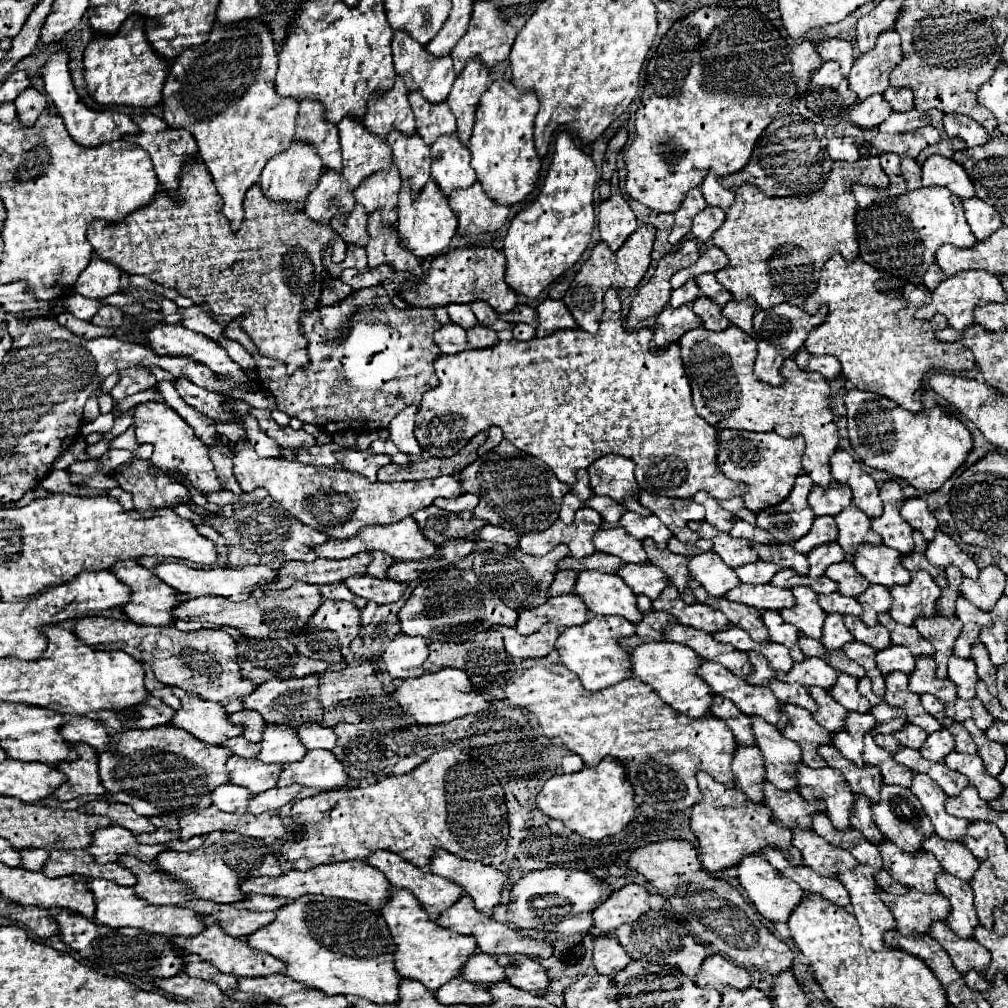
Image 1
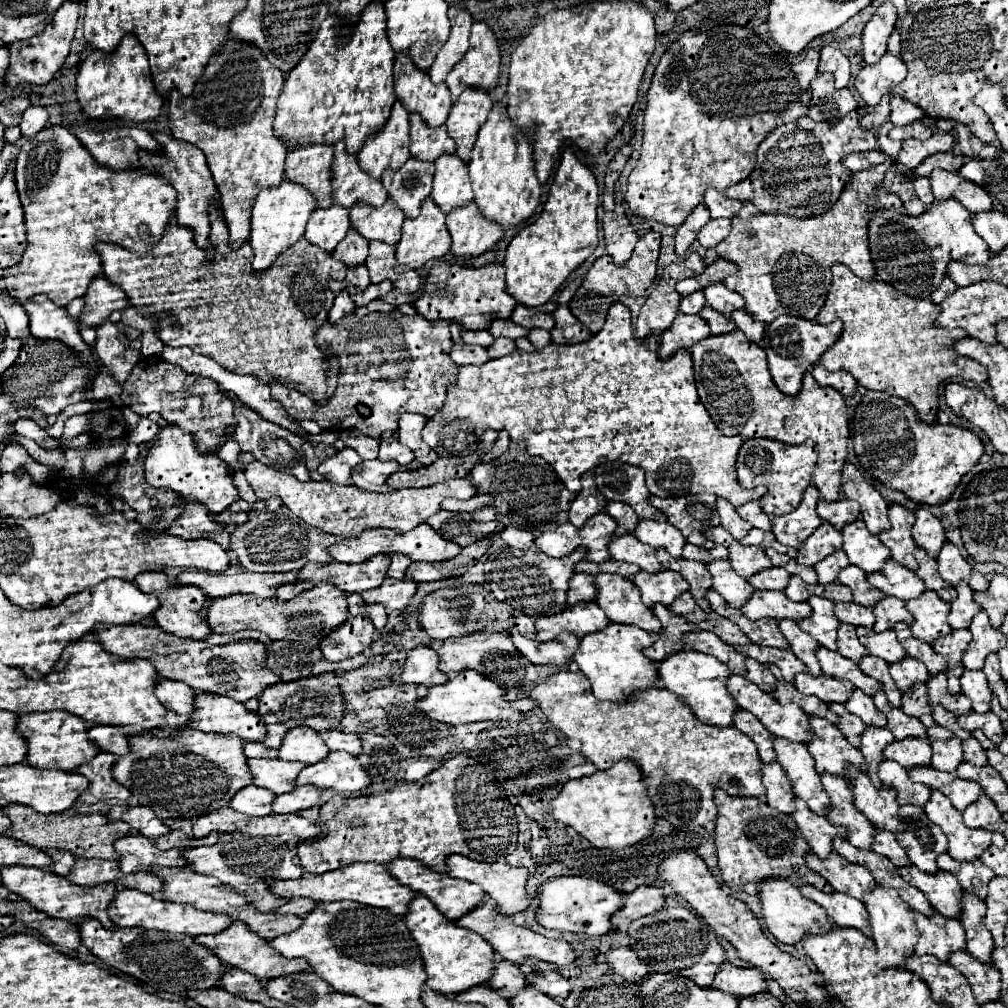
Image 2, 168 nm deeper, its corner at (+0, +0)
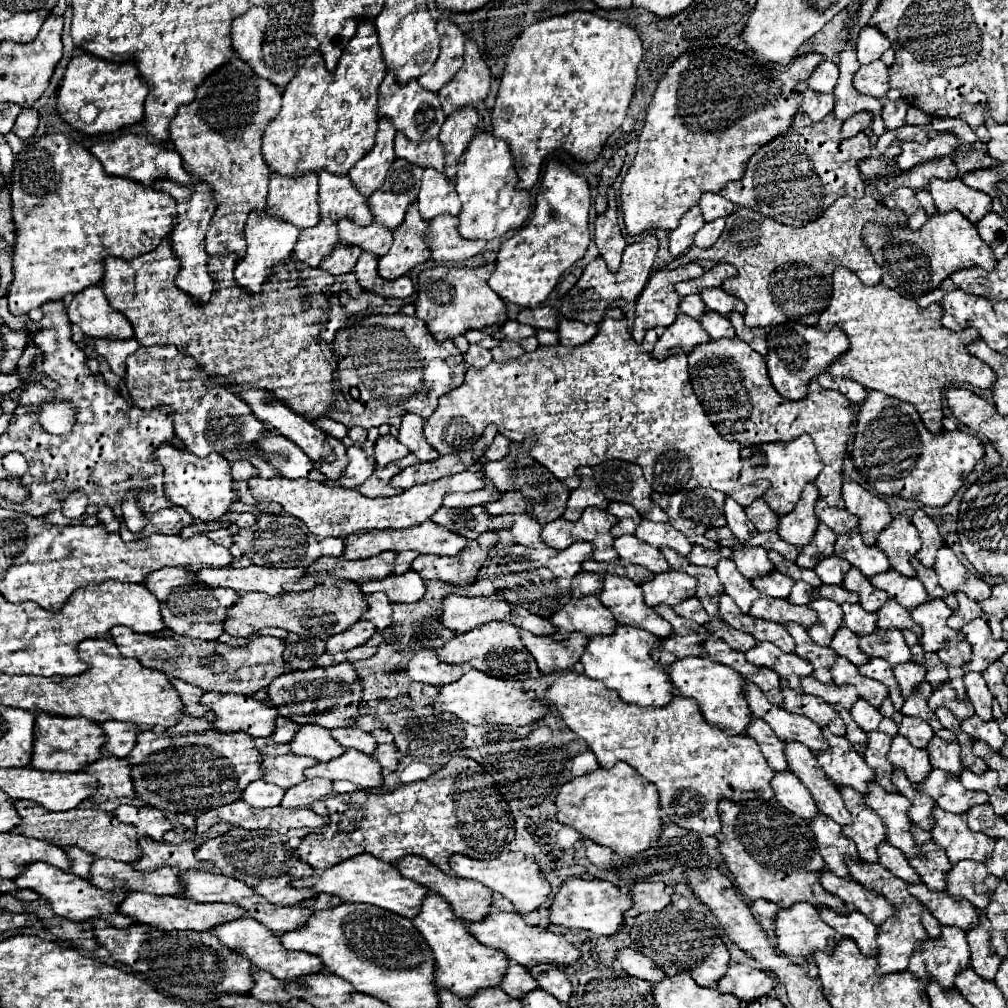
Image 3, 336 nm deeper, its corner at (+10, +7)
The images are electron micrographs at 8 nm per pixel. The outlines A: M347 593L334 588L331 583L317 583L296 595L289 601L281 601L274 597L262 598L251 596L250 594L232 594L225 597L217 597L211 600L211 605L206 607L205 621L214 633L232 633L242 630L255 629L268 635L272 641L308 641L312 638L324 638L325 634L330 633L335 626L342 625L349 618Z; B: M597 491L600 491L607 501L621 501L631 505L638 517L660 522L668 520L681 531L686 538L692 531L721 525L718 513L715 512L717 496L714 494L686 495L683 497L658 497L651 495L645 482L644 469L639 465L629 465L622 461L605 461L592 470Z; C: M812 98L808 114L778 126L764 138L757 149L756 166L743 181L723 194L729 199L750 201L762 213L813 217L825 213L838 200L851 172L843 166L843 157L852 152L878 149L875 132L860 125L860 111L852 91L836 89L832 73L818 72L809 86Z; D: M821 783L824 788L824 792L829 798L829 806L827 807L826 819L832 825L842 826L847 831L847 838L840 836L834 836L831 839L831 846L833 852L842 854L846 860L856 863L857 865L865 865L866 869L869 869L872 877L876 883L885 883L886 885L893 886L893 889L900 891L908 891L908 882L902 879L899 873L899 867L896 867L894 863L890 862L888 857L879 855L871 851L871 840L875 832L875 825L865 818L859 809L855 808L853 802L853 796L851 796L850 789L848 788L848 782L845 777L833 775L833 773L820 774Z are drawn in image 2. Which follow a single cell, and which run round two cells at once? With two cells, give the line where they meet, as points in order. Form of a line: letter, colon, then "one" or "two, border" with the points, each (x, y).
A: one
B: two, border (651, 495), (647, 502), (654, 506), (666, 519)
C: two, border (857, 110), (854, 109), (848, 112), (834, 123), (817, 121), (806, 116)
D: two, border (847, 838), (855, 846), (870, 850)

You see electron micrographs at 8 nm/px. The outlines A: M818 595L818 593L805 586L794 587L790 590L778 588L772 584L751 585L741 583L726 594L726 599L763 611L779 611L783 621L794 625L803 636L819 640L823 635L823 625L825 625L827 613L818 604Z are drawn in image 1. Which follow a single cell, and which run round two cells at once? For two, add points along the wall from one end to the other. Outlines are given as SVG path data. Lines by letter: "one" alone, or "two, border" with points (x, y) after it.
A: two, border (791, 590), (794, 603), (787, 608), (778, 610)

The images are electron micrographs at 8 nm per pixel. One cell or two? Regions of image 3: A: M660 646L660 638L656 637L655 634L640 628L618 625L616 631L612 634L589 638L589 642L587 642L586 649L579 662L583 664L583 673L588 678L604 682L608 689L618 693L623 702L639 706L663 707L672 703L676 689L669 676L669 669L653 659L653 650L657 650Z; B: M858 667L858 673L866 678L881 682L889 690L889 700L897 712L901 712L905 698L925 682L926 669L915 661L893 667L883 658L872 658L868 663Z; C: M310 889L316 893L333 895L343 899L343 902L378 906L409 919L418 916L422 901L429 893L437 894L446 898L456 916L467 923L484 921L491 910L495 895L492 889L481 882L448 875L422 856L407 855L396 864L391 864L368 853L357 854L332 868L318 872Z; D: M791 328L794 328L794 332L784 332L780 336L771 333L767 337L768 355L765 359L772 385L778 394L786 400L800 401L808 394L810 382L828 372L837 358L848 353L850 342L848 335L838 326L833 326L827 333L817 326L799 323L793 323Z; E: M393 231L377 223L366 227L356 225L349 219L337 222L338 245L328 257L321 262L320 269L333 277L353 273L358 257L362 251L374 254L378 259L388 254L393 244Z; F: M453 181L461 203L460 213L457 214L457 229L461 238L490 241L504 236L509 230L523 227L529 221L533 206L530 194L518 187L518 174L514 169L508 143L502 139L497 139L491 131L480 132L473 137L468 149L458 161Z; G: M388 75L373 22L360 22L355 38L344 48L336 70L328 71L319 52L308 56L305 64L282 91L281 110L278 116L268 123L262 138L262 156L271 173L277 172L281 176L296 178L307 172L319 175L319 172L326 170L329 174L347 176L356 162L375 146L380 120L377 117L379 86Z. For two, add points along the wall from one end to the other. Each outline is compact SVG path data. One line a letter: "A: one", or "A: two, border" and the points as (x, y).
A: one
B: two, border (893, 667), (894, 677), (904, 698)
C: two, border (396, 864), (397, 869), (405, 877), (421, 883), (429, 892)
D: one
E: two, border (339, 244), (349, 247), (357, 245), (363, 250)
F: one
G: one

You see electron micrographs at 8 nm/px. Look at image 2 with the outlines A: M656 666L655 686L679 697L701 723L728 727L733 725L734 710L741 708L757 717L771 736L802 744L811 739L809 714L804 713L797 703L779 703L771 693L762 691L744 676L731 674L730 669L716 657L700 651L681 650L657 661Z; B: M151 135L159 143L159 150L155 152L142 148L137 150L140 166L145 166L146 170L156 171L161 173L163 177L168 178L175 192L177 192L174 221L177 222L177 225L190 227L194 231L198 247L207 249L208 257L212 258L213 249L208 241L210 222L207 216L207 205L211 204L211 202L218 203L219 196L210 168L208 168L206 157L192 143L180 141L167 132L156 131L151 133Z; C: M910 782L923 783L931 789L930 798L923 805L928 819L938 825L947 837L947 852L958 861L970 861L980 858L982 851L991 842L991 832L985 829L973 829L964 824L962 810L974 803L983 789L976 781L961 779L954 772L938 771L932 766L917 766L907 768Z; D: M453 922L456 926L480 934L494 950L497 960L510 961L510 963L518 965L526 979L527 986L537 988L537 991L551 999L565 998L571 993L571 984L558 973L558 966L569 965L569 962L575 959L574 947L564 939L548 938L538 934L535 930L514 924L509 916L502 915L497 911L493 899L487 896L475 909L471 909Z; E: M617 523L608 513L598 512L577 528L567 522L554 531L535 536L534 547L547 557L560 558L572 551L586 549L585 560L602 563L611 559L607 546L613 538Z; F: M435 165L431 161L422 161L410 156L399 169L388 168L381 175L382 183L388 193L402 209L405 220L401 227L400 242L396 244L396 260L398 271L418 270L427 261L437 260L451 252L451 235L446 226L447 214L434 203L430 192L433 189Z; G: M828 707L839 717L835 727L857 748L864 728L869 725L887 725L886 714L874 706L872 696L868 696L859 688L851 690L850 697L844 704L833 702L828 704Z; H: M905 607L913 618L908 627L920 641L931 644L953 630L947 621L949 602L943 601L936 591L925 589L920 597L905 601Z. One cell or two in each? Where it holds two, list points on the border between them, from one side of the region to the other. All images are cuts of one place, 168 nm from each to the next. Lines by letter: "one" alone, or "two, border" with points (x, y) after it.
A: two, border (730, 673), (726, 677), (725, 688), (739, 707)
B: one
C: two, border (931, 789), (937, 788), (961, 812)
D: two, border (518, 965), (528, 957), (535, 957), (539, 960), (554, 963), (557, 966)
E: one
F: two, border (429, 196), (421, 202), (416, 216), (405, 218)
G: two, border (843, 704), (845, 708), (867, 725)
H: one

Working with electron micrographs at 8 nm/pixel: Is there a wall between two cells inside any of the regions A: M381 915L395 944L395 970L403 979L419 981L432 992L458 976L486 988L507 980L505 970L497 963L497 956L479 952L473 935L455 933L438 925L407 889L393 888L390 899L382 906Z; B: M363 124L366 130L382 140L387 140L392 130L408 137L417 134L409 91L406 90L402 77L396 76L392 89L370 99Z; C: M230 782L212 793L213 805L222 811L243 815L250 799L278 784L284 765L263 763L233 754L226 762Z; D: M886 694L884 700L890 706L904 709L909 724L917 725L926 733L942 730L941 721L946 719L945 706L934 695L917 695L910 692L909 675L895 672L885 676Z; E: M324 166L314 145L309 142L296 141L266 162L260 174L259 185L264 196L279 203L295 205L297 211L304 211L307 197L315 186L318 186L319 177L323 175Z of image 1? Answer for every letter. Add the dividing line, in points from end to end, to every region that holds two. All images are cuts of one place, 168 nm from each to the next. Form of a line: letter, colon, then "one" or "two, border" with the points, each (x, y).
A: two, border (478, 951), (464, 963), (461, 968), (461, 975)
B: one
C: two, border (229, 783), (241, 785), (254, 795)
D: two, border (921, 696), (919, 699), (922, 707), (931, 716), (940, 721)
E: one

